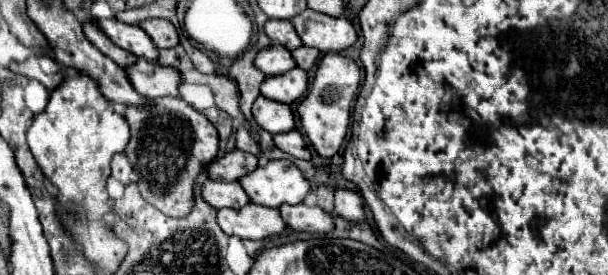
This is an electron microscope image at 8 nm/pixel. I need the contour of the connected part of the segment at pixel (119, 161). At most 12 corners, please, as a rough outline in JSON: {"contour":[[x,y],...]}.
{"contour":[[124,153],[112,159],[112,177],[122,185],[130,183],[130,167]]}

